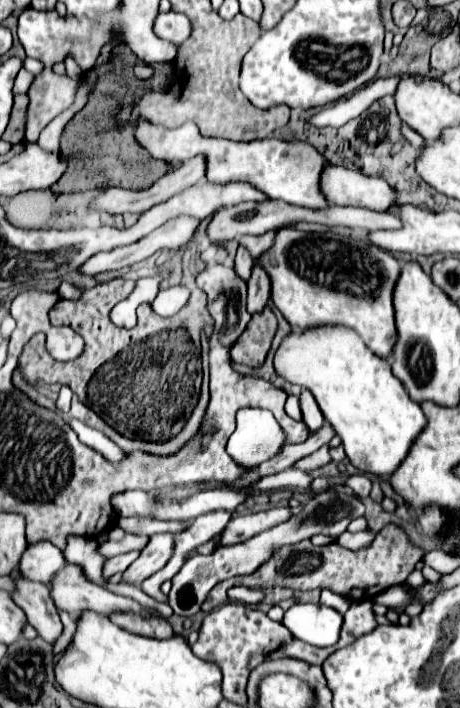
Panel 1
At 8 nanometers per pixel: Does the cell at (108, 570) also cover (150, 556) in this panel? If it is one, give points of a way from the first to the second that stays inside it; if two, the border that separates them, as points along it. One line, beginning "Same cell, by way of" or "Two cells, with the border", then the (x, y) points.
Two cells, with the border (123, 573), (125, 573), (125, 570), (127, 570), (127, 568), (139, 557), (140, 551)

